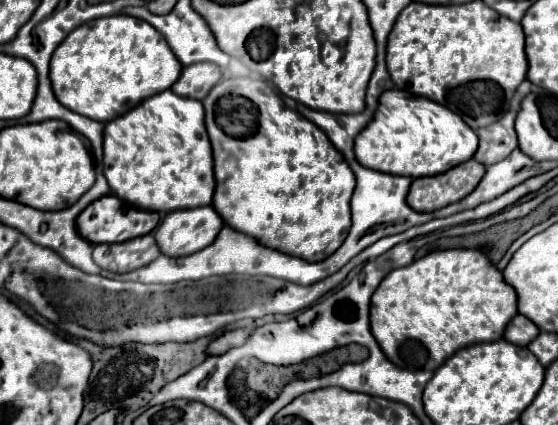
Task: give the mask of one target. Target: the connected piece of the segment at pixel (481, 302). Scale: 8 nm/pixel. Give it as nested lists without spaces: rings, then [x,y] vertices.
[[[440,250],[410,266],[390,272],[372,296],[370,330],[386,358],[404,370],[438,370],[460,348],[478,342],[494,342],[504,334],[506,324],[518,314],[516,292],[502,278],[502,272],[490,264],[480,250]]]

